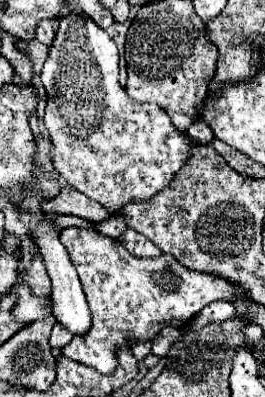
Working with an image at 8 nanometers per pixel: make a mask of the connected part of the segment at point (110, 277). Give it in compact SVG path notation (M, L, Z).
M76 226L66 228L60 234L60 242L70 252L72 264L76 266L76 270L80 274L82 290L88 298L88 306L90 306L90 314L92 314L92 328L88 330L88 334L72 338L72 342L64 346L62 354L68 356L70 360L92 366L102 374L114 372L114 368L116 368L114 350L118 346L132 346L136 340L154 338L164 326L182 328L184 318L196 316L210 302L216 302L216 300L234 302L234 300L240 300L240 298L248 298L248 292L244 292L244 288L240 288L238 284L232 284L230 280L224 280L222 276L216 276L216 274L210 274L210 272L190 270L184 264L176 262L176 258L172 254L160 254L156 258L132 256L122 246L122 242L118 242L110 236L104 236L100 232L94 232L92 228L76 228Z

